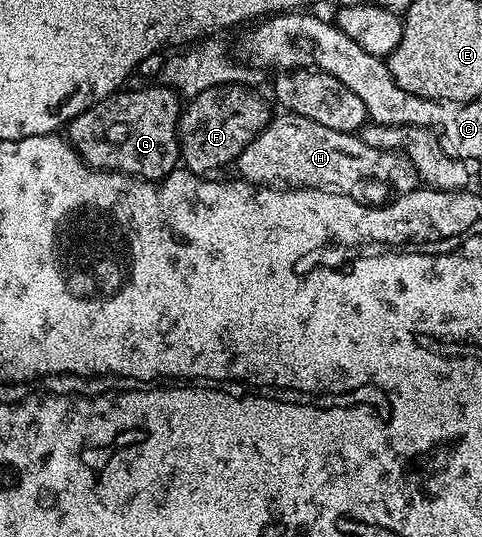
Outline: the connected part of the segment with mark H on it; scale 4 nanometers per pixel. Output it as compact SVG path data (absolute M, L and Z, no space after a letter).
M291 112L272 118L262 133L240 153L235 169L246 182L266 186L351 191L370 180L386 183L398 194L407 194L419 187L416 169L405 154L371 147L356 132L326 128Z

